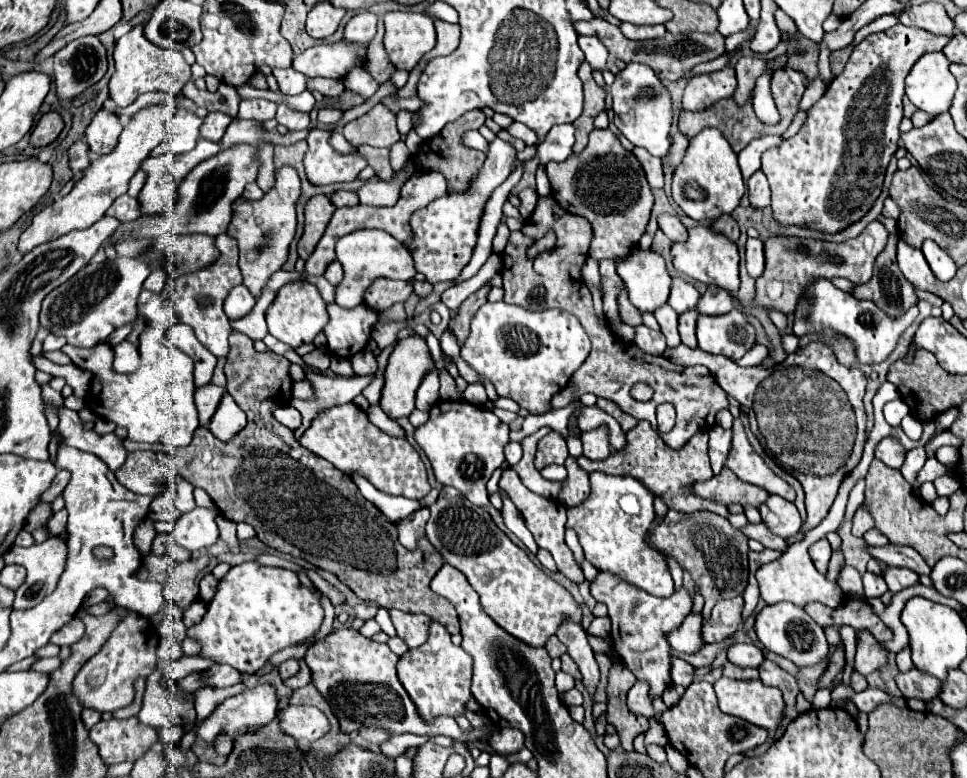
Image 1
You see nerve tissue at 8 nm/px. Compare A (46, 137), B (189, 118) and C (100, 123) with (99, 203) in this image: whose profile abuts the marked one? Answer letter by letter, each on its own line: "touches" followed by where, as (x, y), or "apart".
A: apart
B: touches (164, 131)
C: touches (115, 144)

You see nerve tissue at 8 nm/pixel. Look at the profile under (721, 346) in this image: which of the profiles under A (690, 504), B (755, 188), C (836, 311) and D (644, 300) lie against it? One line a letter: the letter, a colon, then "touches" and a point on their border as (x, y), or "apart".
A: apart
B: apart
C: apart
D: apart

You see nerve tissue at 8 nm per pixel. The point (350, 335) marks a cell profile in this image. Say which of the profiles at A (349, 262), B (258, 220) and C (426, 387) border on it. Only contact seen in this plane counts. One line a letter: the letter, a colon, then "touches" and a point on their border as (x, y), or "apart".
A: touches (347, 307)
B: apart
C: apart

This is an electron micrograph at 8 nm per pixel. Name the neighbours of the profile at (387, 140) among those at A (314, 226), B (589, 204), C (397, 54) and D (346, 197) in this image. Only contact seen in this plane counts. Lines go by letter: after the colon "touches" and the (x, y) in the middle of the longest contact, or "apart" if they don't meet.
A: apart
B: apart
C: apart
D: apart

